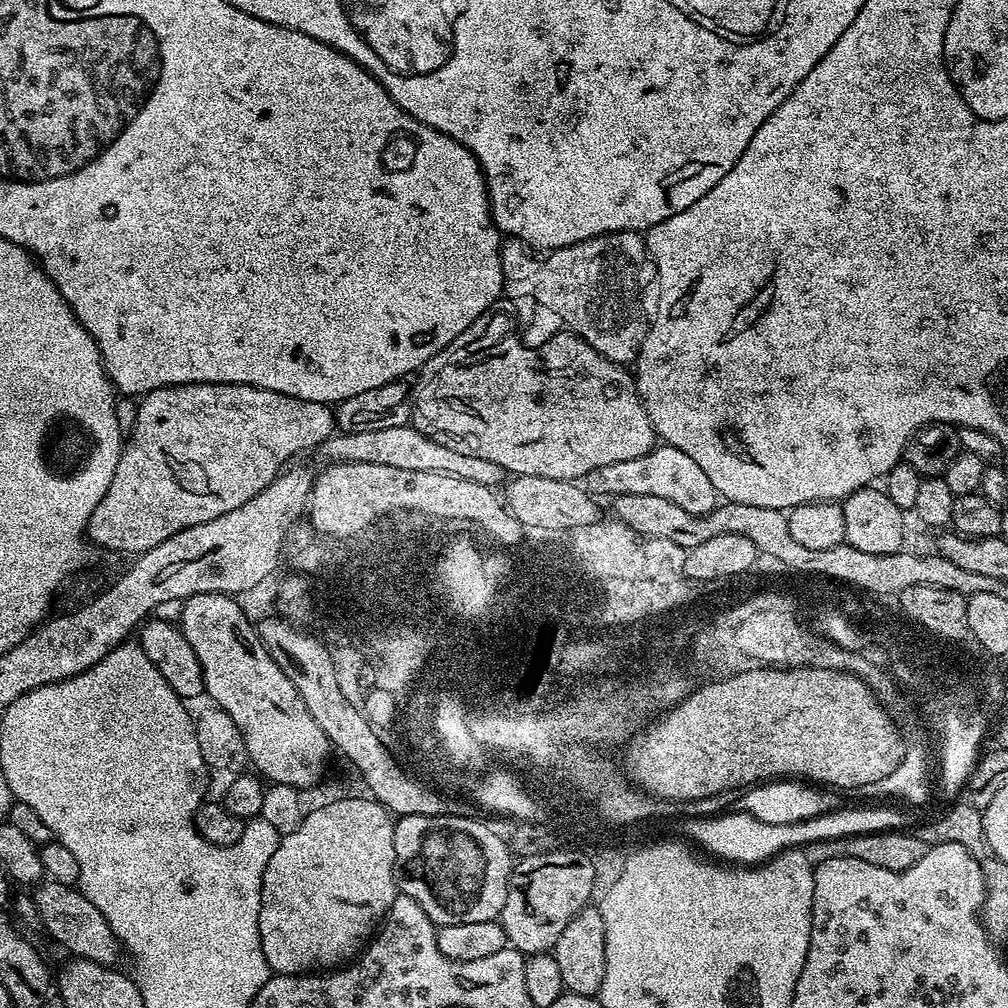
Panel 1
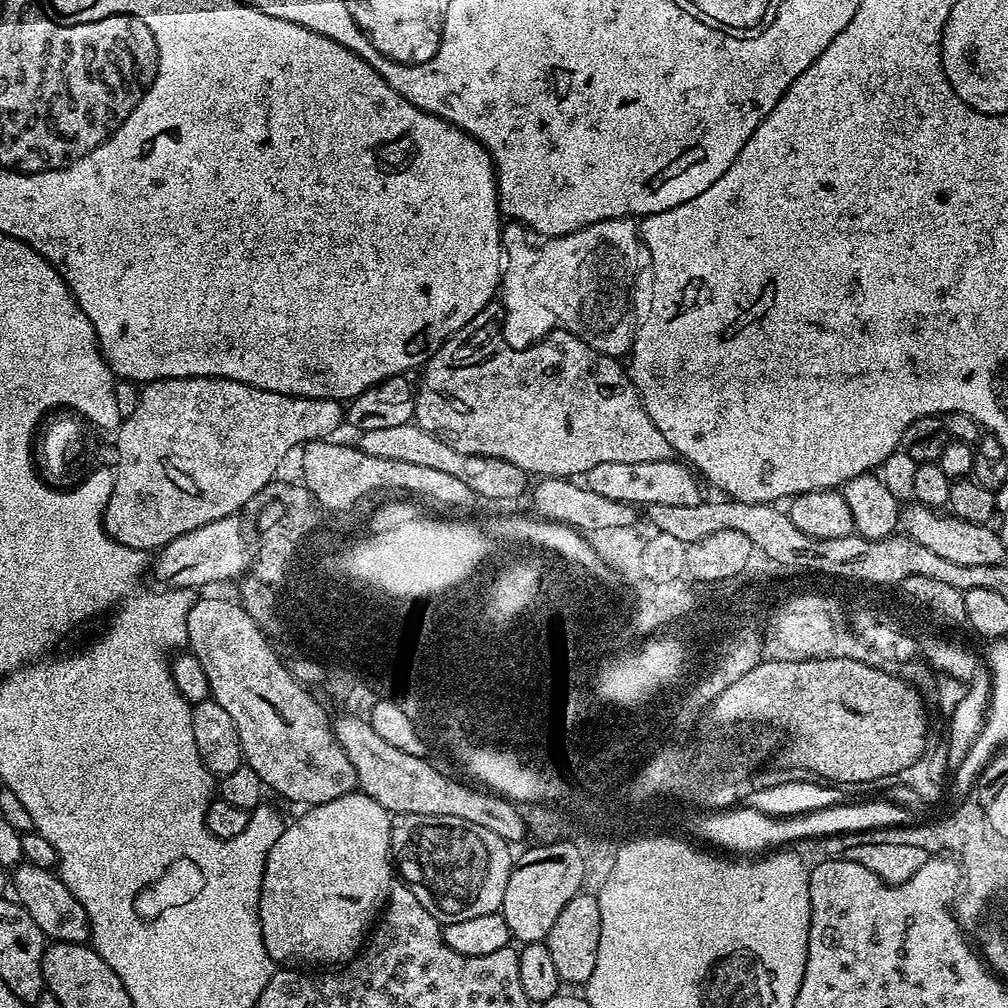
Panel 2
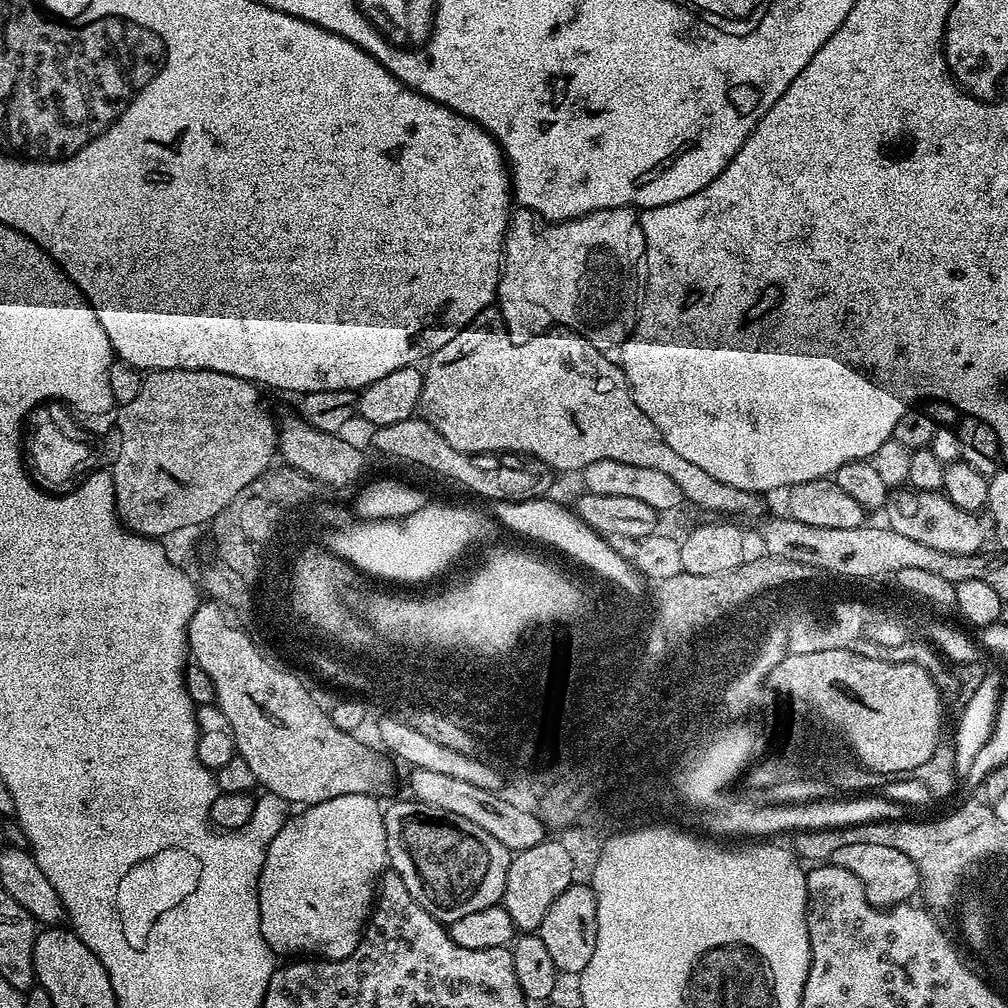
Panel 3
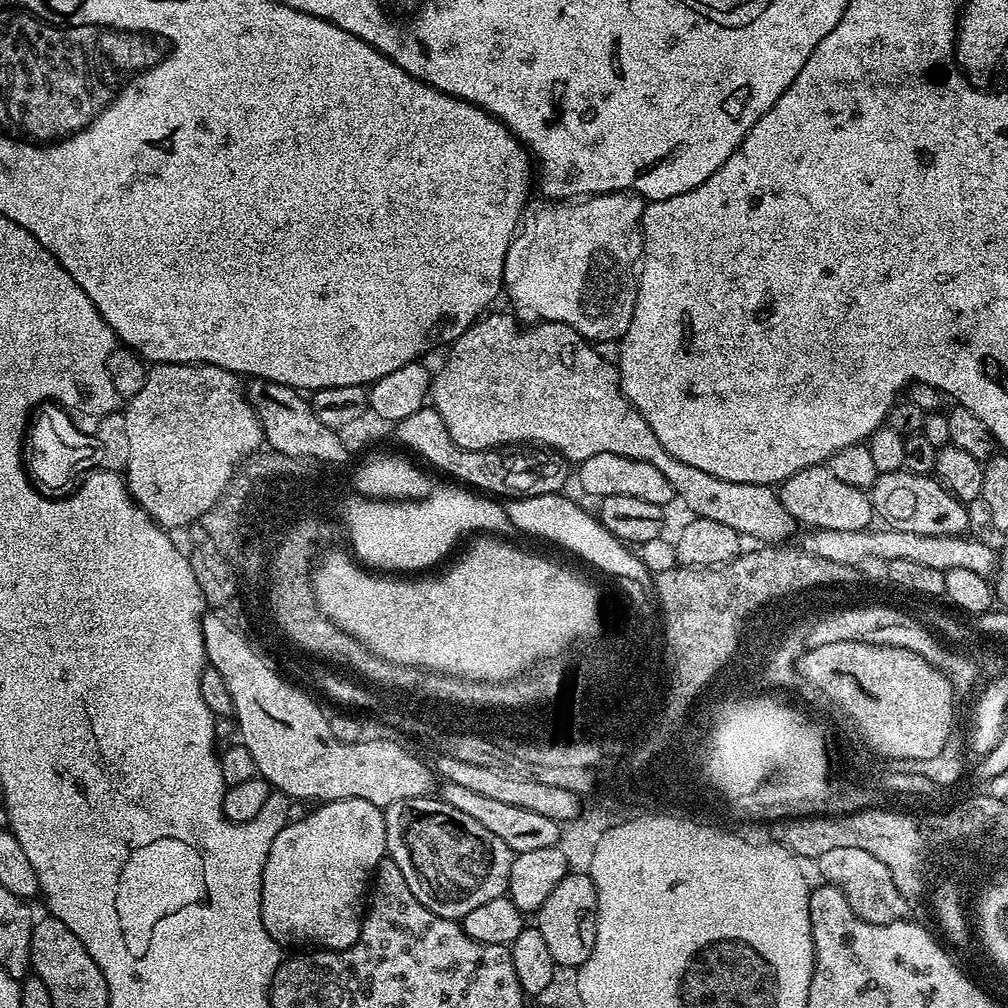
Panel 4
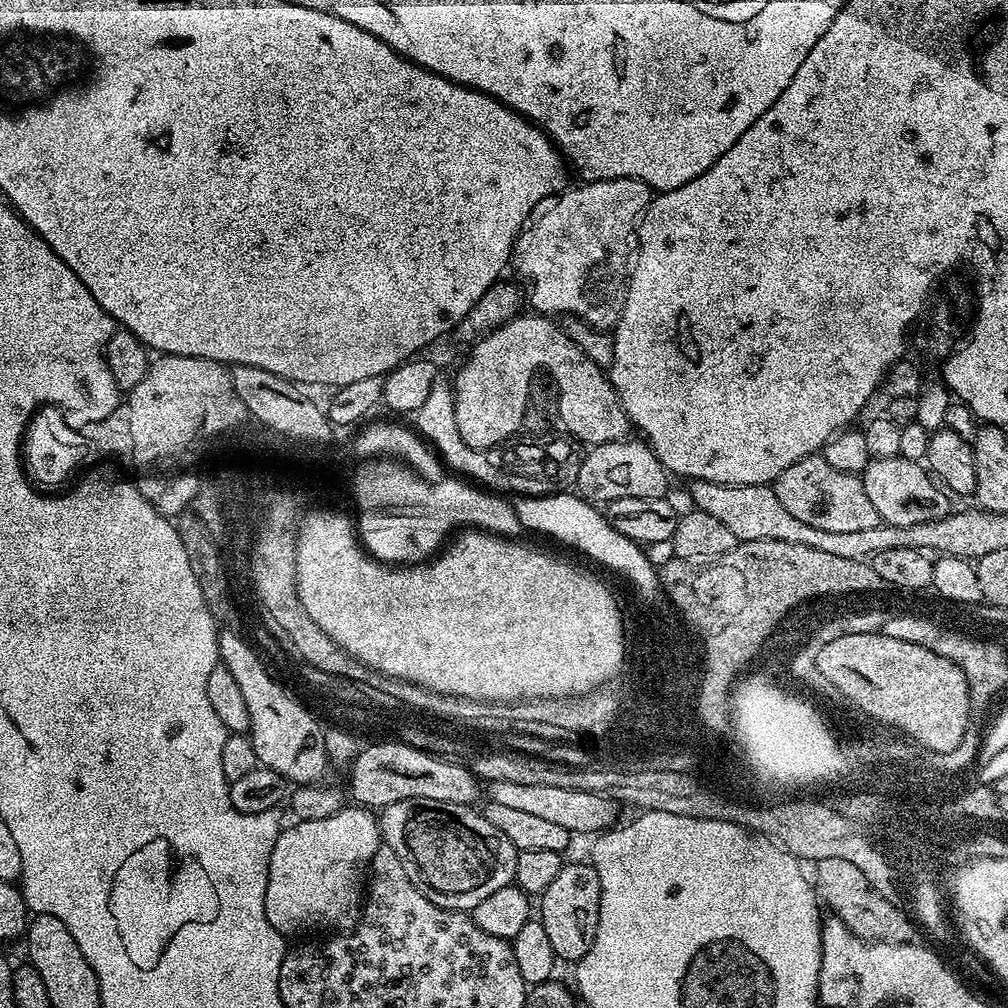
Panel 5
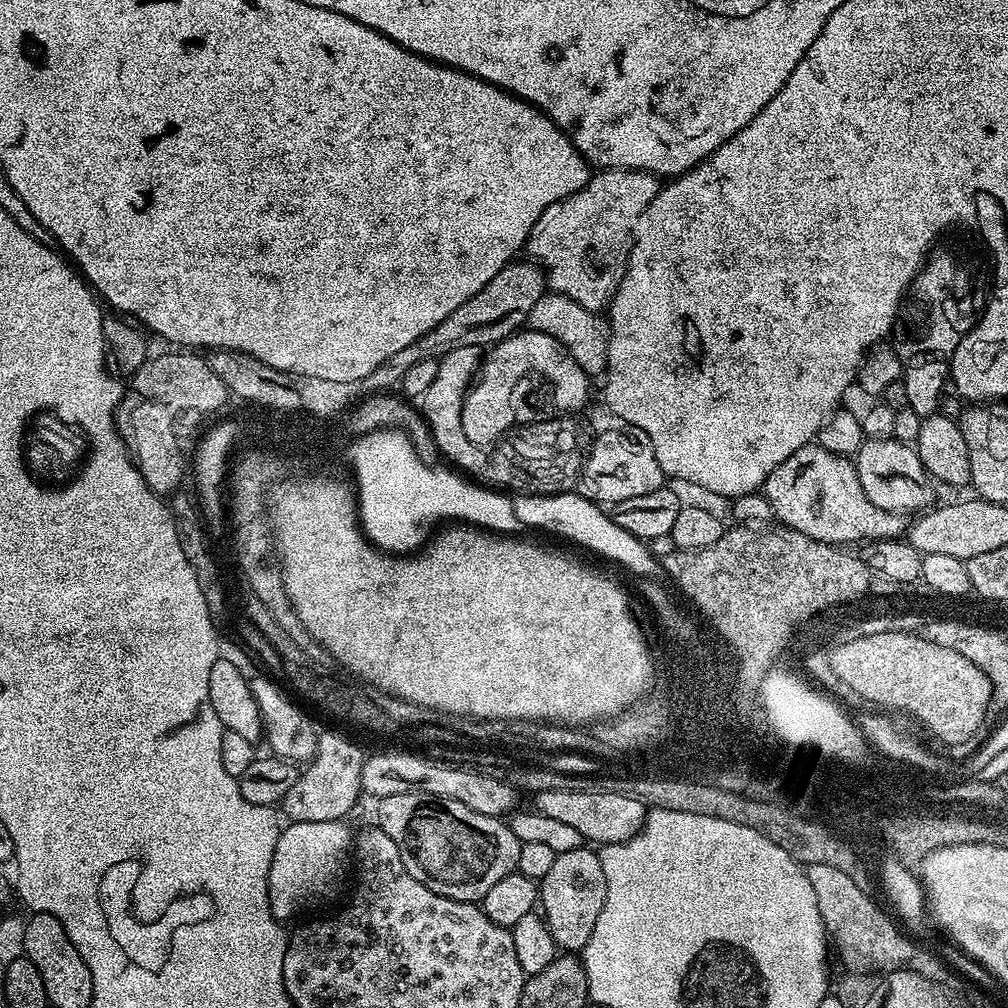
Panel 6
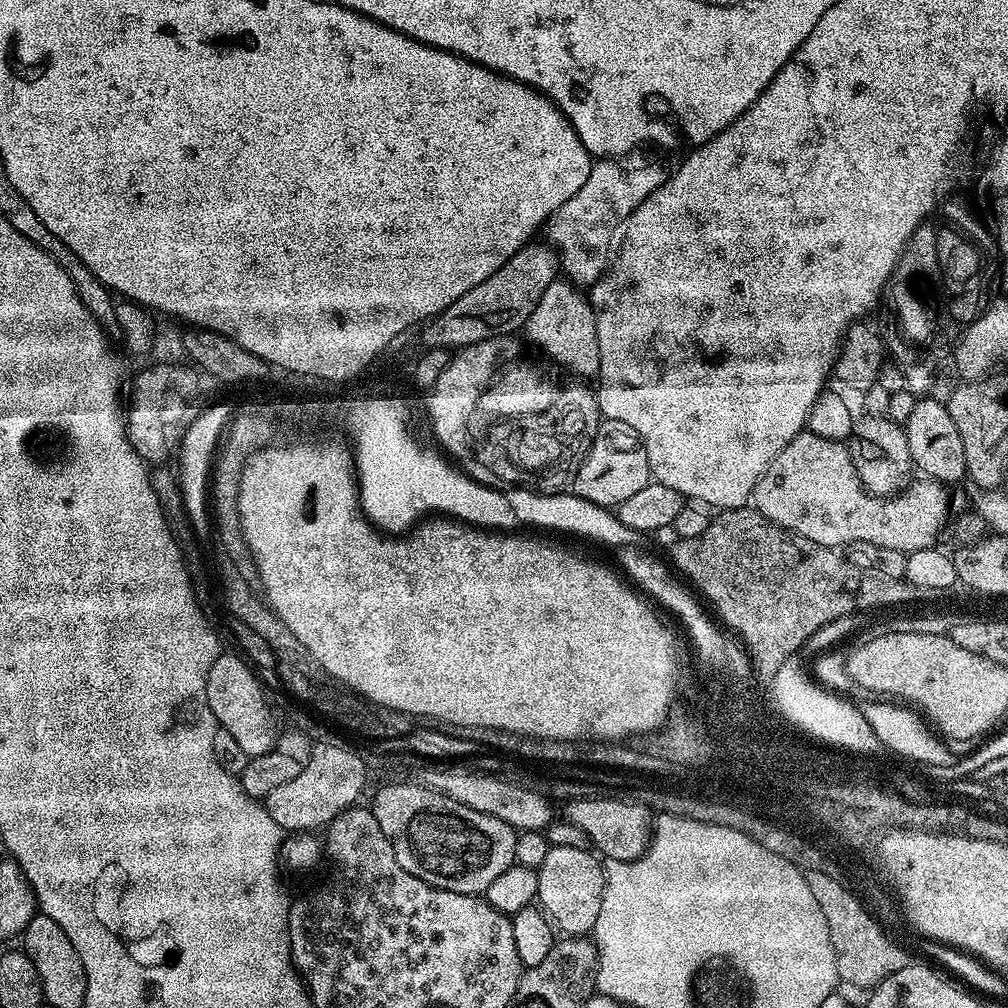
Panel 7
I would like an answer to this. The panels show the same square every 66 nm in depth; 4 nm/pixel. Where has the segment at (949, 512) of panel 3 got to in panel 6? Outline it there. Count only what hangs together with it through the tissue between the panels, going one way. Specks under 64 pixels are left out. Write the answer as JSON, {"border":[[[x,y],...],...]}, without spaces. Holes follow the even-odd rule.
{"border":[[[895,438],[886,440],[865,439],[862,447],[858,449],[854,457],[858,482],[862,482],[862,490],[874,506],[878,506],[887,512],[899,512],[901,514],[923,513],[933,507],[932,487],[928,471],[922,466],[920,455],[915,447],[910,444],[898,442]]]}

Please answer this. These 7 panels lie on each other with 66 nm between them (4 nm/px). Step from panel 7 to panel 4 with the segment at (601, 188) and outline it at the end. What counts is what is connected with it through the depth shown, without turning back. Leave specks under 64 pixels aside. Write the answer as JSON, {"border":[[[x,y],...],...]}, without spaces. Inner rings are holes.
{"border":[[[607,192],[601,196],[586,196],[571,202],[544,202],[540,209],[525,207],[522,223],[516,236],[510,242],[510,250],[506,254],[504,263],[504,283],[506,296],[513,300],[518,307],[530,315],[536,316],[537,321],[547,322],[553,320],[559,324],[570,326],[579,336],[589,342],[602,340],[617,340],[626,334],[630,326],[630,318],[634,318],[636,305],[636,281],[638,279],[638,265],[642,259],[642,233],[640,231],[640,216],[644,213],[644,197],[637,196],[634,192]]]}

